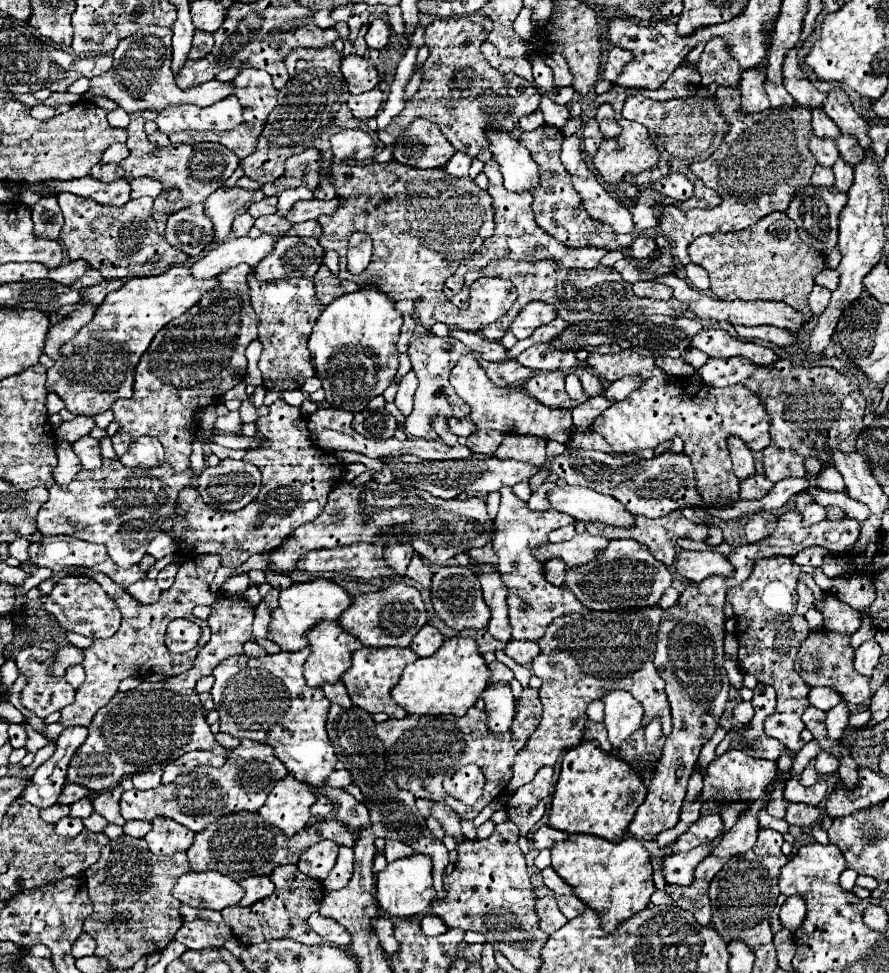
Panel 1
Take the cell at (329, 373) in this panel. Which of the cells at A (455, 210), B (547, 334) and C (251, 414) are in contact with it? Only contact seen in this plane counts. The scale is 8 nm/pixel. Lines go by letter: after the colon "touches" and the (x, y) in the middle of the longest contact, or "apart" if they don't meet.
A: touches (379, 291)
B: apart
C: apart

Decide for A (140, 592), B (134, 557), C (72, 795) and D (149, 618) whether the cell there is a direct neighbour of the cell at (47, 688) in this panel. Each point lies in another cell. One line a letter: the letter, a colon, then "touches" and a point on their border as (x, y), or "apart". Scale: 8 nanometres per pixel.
A: apart
B: apart
C: apart
D: touches (73, 700)

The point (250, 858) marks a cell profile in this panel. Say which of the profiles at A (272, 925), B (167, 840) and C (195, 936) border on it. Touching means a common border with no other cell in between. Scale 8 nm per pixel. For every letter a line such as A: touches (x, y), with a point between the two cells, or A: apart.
A: touches (280, 865)
B: touches (191, 843)
C: apart

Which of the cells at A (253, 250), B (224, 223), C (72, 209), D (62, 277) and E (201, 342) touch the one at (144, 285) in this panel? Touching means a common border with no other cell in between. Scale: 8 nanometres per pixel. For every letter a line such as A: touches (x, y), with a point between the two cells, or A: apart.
A: touches (197, 278)
B: apart
C: touches (155, 274)
D: apart
E: touches (153, 338)

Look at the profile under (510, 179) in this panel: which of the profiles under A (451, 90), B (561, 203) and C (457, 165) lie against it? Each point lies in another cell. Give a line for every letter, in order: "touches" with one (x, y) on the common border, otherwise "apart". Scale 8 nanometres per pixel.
A: touches (494, 128)
B: touches (533, 161)
C: apart

